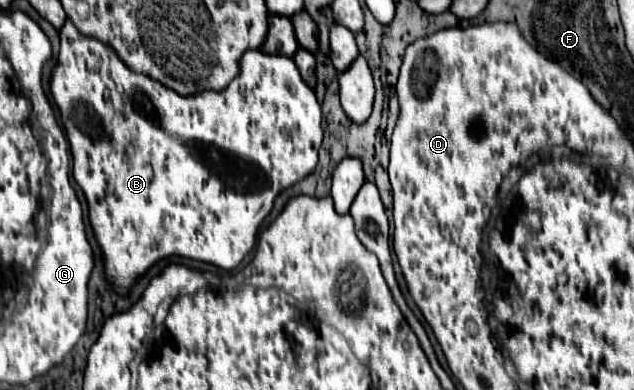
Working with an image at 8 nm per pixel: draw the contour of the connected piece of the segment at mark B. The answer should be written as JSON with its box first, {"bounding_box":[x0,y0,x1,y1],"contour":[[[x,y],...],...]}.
{"bounding_box":[49,18,323,296],"contour":[[[67,18],[63,28],[59,30],[59,58],[57,64],[51,70],[49,78],[49,90],[51,96],[59,108],[59,114],[63,118],[63,128],[69,140],[71,148],[71,158],[73,158],[73,168],[71,174],[79,188],[85,194],[87,200],[87,214],[89,222],[93,228],[93,236],[101,248],[103,254],[103,264],[105,264],[105,280],[113,288],[115,294],[119,296],[129,296],[131,288],[137,284],[137,280],[159,260],[167,256],[183,256],[189,260],[197,262],[207,262],[213,264],[221,270],[233,270],[245,254],[253,248],[257,228],[273,208],[273,200],[277,194],[295,182],[303,180],[309,176],[317,164],[317,152],[321,148],[323,140],[323,130],[321,130],[321,106],[315,98],[315,92],[301,80],[301,74],[297,72],[297,66],[293,64],[291,58],[287,56],[269,56],[261,50],[249,50],[241,56],[241,72],[231,84],[221,90],[221,92],[199,92],[197,96],[181,96],[173,92],[171,88],[165,88],[161,82],[129,70],[123,60],[117,56],[117,52],[103,44],[97,38],[89,38],[81,34],[73,22]]]}

